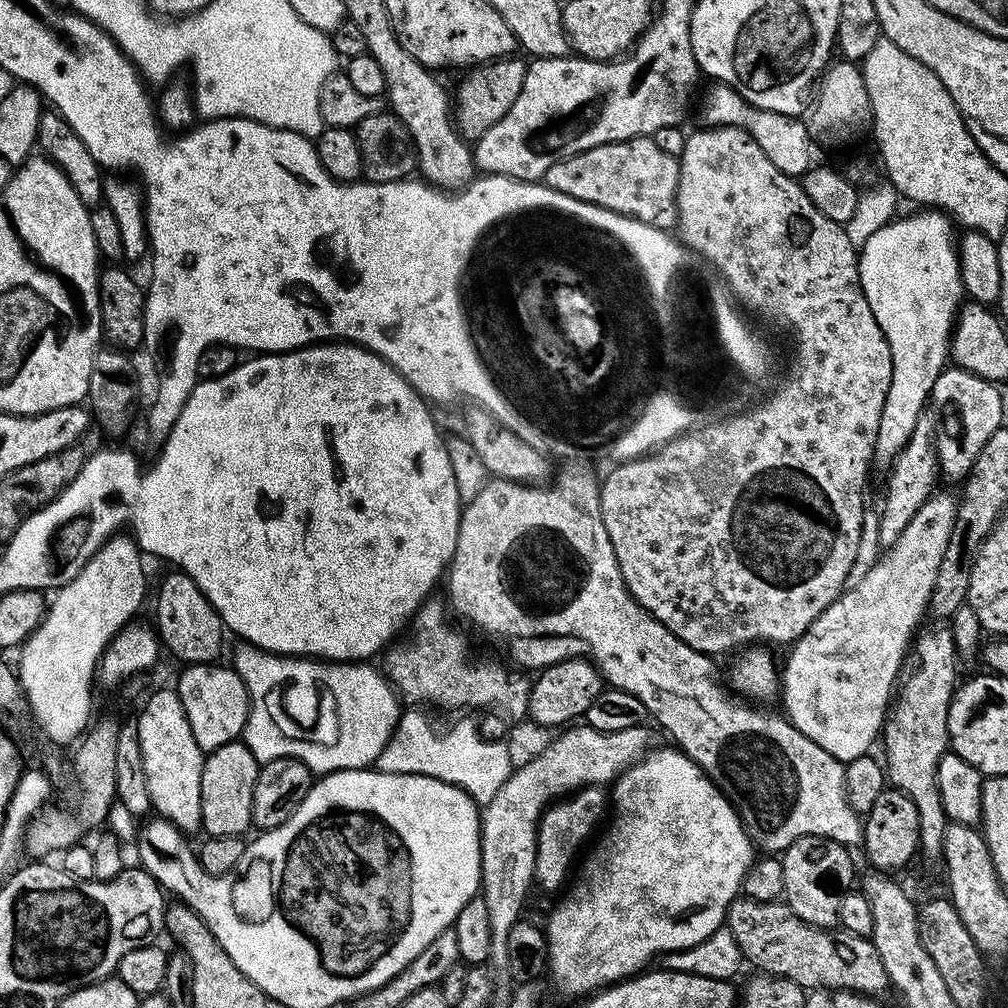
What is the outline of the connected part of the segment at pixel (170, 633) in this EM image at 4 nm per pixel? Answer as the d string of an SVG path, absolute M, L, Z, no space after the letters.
M172 570L172 573L160 584L156 592L156 620L154 627L160 637L161 645L168 648L184 660L185 665L211 664L219 661L220 651L224 648L224 636L226 629L220 621L220 615L214 610L214 606L198 590L194 578L190 578L184 572Z

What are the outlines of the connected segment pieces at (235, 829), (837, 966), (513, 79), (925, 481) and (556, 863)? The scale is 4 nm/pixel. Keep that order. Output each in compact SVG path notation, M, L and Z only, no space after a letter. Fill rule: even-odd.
M233 742L215 748L204 757L204 769L201 776L201 822L200 828L208 836L239 836L245 835L247 828L253 827L252 803L254 802L254 786L258 782L261 761L254 758L254 754L243 742Z
M747 898L733 900L728 908L726 927L740 947L743 959L769 976L781 976L799 988L826 988L833 993L860 992L863 996L883 997L890 985L886 966L878 958L874 942L853 932L810 926L780 900L758 902Z
M515 55L505 56L473 67L467 73L469 76L461 82L456 96L454 92L455 129L464 140L475 142L482 134L486 134L486 130L490 130L490 126L502 122L510 106L514 106L518 94L522 94L522 82L526 82L528 64L516 59Z
M922 418L916 423L906 446L896 455L890 465L892 473L888 476L888 489L884 492L884 509L880 512L880 540L884 546L890 546L910 526L910 520L929 496L938 481L936 446L934 443L934 424L931 419Z
M600 786L582 787L579 790L571 793L571 795L569 795L567 798L561 799L559 802L552 802L548 804L547 808L545 808L545 810L543 811L543 815L540 817L539 828L536 831L537 862L535 872L535 883L537 885L541 884L541 886L544 887L546 891L557 891L556 893L559 893L561 889L565 887L566 881L569 879L568 871L571 870L572 863L574 863L574 868L574 865L577 863L578 857L581 855L580 847L582 847L588 839L590 839L589 841L593 839L592 831L594 831L596 827L598 827L597 829L601 827L600 819L603 818L604 812L606 816L606 813L609 811L609 808L609 793L605 791L603 787Z

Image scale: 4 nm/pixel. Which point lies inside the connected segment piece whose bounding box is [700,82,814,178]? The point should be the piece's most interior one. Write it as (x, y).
(785, 140)

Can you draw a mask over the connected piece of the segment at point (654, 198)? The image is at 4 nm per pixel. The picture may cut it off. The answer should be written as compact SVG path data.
M635 136L632 140L594 146L554 162L554 166L546 170L543 183L558 194L592 204L596 210L605 208L608 214L646 224L652 230L672 230L678 224L676 191L679 177L677 157L666 154L649 137Z

